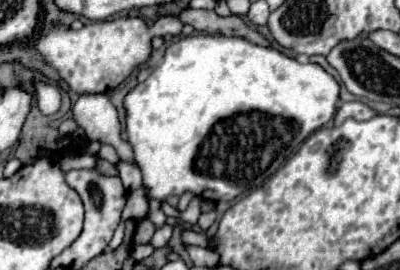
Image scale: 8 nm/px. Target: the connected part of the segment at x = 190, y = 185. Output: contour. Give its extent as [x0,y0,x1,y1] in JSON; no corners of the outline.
[125,34,341,229]

